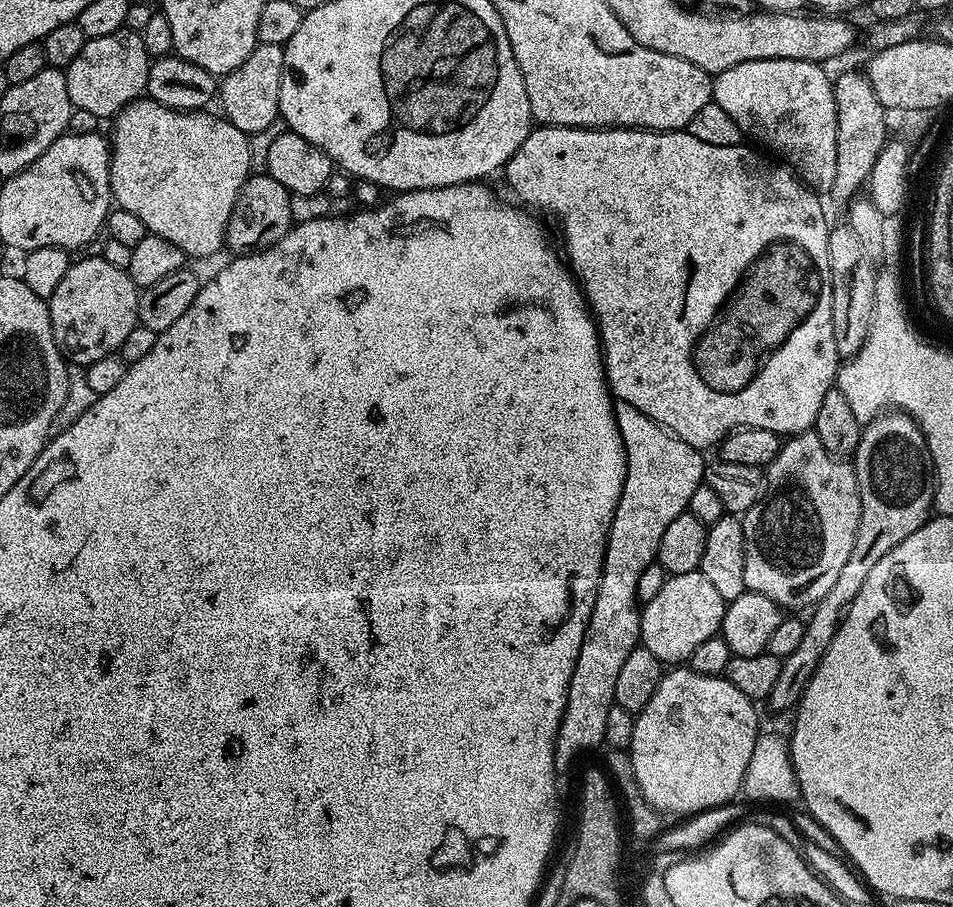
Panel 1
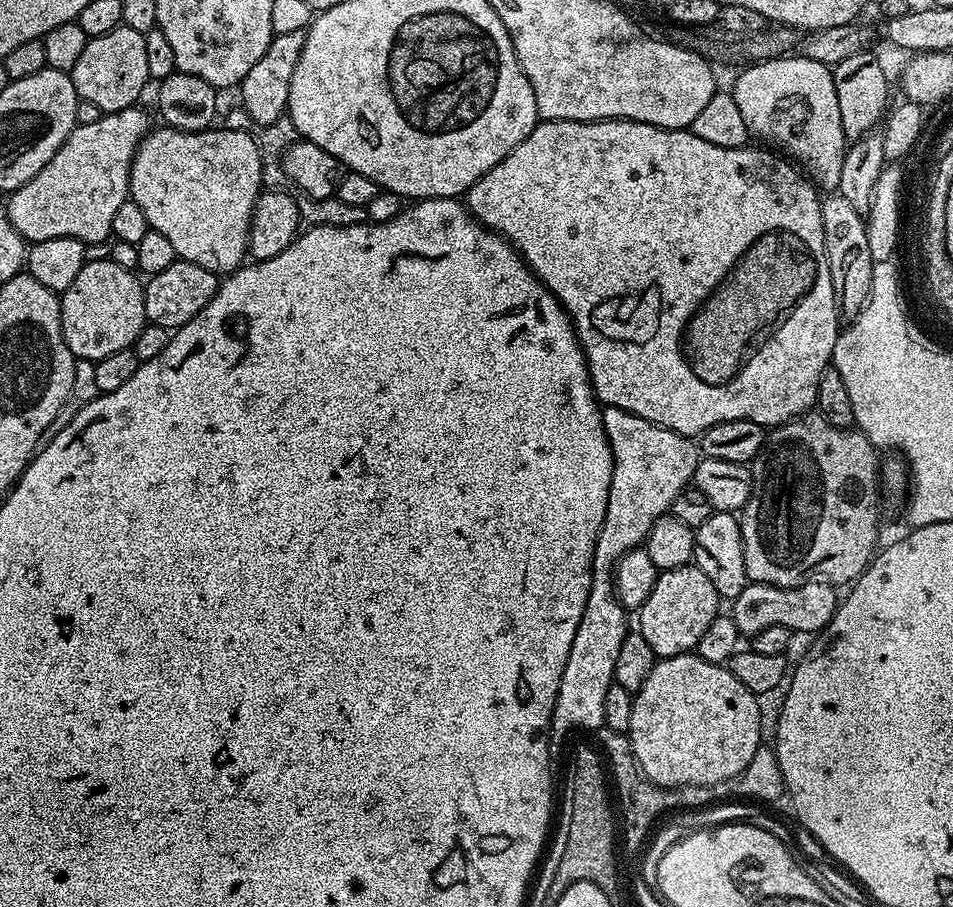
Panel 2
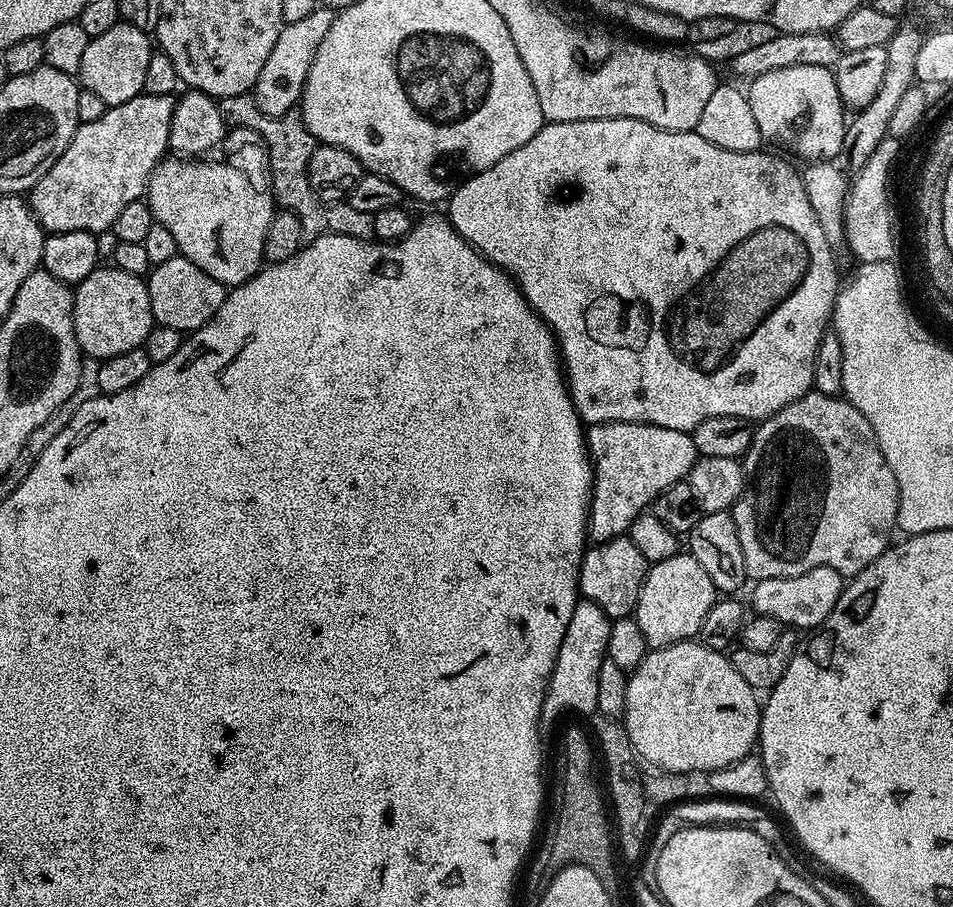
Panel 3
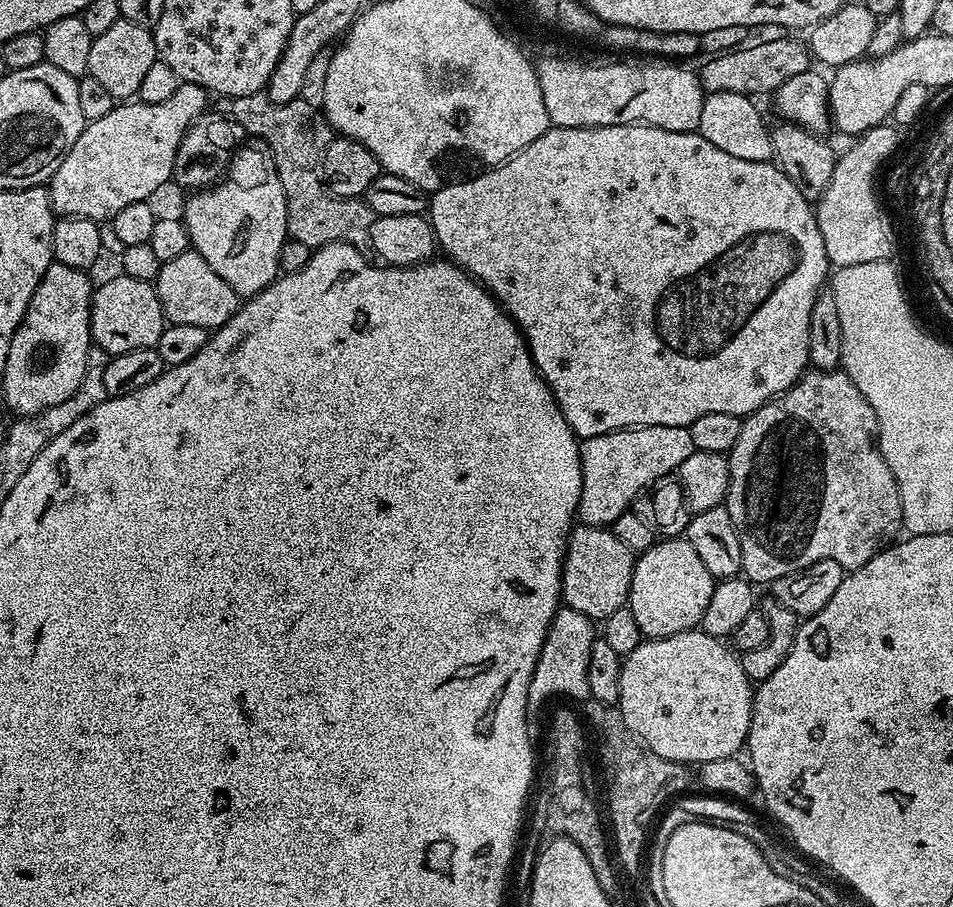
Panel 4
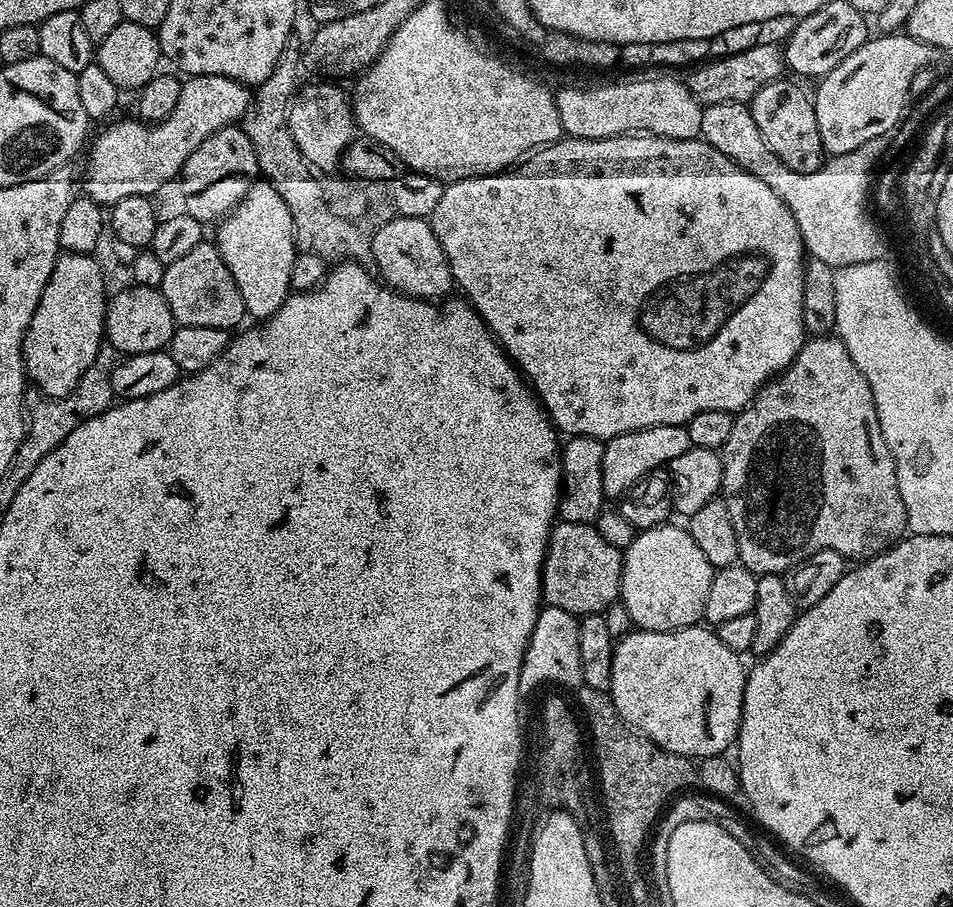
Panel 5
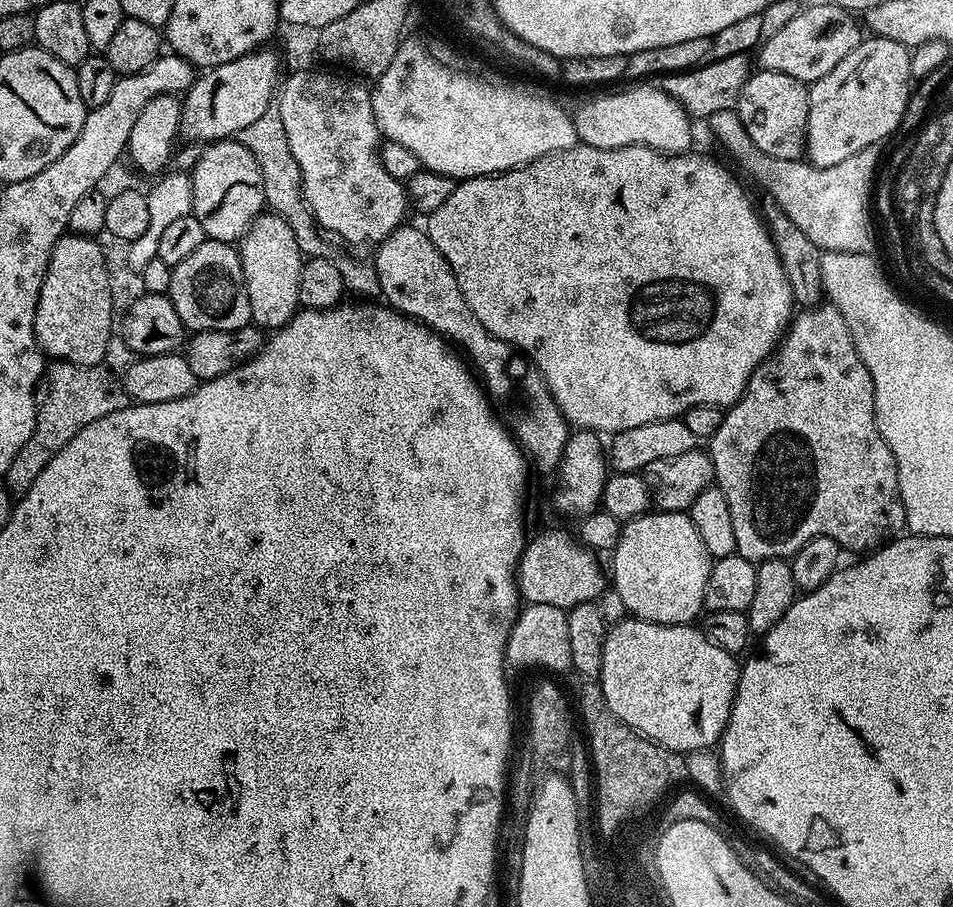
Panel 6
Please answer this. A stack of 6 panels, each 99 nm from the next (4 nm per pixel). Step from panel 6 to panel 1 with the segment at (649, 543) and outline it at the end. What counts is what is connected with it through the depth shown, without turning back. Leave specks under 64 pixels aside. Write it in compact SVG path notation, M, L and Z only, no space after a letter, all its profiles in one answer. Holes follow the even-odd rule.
M697 570L690 574L668 576L658 594L643 605L640 614L640 644L650 650L650 654L654 654L654 658L658 658L665 666L683 665L691 661L694 650L698 650L698 646L702 646L706 638L719 633L724 621L725 607L726 601L722 594L718 594L718 589L708 581L706 574Z

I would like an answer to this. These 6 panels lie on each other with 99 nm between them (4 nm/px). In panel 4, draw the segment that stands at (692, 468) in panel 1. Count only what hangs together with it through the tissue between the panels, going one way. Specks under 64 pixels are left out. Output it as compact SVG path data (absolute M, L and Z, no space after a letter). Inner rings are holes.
M678 426L620 428L583 441L580 446L582 490L576 507L579 523L607 529L647 493L655 480L680 469L693 450L687 428ZM561 607L548 627L548 633L534 666L534 678L528 691L528 714L536 718L540 703L547 696L569 696L572 700L583 702L589 699L586 670L590 666L590 650L598 638L598 628L594 621L584 613L570 607Z

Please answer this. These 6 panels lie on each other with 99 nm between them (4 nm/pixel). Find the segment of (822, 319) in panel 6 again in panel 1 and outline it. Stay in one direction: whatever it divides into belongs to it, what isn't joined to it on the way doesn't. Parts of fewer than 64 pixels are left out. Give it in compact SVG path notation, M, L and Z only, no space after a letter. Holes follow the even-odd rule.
M815 431L798 432L781 443L778 454L766 465L766 487L758 504L743 513L746 589L766 594L781 610L811 609L834 586L858 534L862 502L858 494L856 469L847 459L832 456Z

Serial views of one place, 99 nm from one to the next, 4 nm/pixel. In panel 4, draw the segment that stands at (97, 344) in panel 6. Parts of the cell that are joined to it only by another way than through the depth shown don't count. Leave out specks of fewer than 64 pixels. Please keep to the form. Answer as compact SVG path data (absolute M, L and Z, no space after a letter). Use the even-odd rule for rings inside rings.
M53 262L42 274L42 282L38 290L34 290L34 298L30 298L30 306L18 326L14 330L14 338L10 342L10 354L6 354L6 370L2 373L4 380L4 404L17 417L33 416L42 409L58 406L58 402L66 402L74 390L88 373L90 353L94 347L92 342L92 293L94 285L87 271L74 266Z

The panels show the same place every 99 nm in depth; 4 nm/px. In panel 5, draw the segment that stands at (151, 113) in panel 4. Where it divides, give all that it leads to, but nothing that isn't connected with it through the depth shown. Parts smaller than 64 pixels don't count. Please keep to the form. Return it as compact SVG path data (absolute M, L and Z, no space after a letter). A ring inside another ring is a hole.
M189 76L181 83L178 103L165 120L157 120L155 123L145 122L139 118L133 120L120 120L117 124L109 123L105 132L100 132L91 141L92 157L88 160L88 181L85 182L83 191L94 202L102 206L111 206L122 198L134 198L146 196L152 198L164 183L175 181L184 164L220 128L231 128L237 122L245 119L254 96L249 85L231 80L225 76Z

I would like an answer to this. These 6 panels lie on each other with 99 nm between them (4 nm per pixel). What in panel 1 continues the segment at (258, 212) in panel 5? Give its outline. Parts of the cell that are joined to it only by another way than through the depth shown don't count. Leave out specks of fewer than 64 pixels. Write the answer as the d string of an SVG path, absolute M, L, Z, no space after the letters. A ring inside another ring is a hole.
M141 98L135 100L133 104L126 105L117 114L113 123L116 125L113 126L112 132L110 131L112 161L108 163L108 169L110 170L110 186L112 187L115 207L130 210L130 214L135 214L142 222L142 226L148 228L151 235L166 238L166 242L174 242L174 246L178 246L178 250L182 250L185 257L188 258L192 258L192 256L212 256L219 248L223 249L225 247L224 235L226 234L226 226L230 222L230 214L234 210L234 202L252 172L252 141L249 133L238 130L238 126L234 126L229 120L225 120L223 115L213 112L212 110L179 112L173 108L162 106L154 99Z

